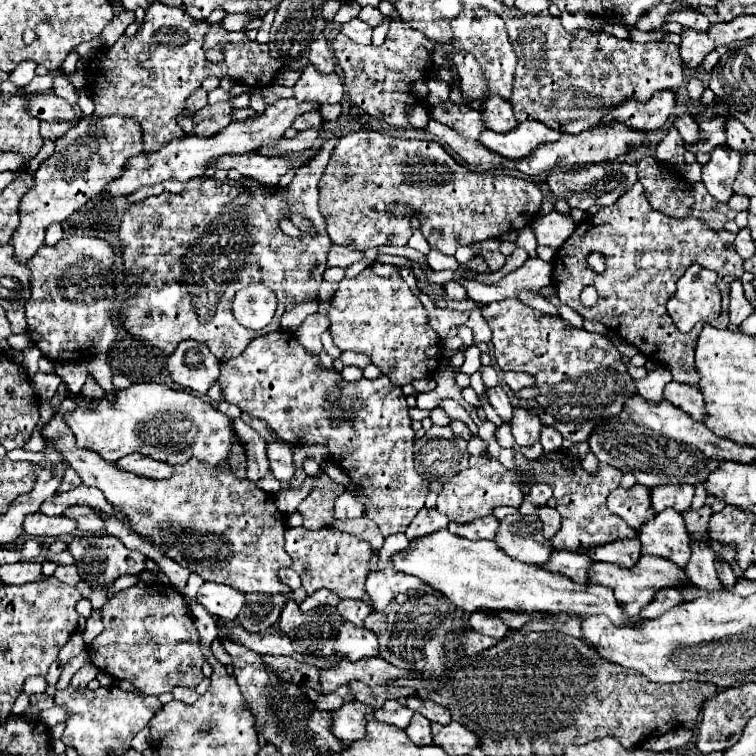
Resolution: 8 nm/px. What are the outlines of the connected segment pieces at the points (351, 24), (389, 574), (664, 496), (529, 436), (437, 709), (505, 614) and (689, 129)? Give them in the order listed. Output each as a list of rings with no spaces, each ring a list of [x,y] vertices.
[[[350,19],[348,23],[342,25],[340,29],[344,35],[348,35],[352,41],[362,43],[362,45],[370,45],[372,43],[372,27],[360,19]]]
[[[390,565],[384,571],[370,571],[366,579],[366,593],[370,595],[370,601],[374,603],[376,611],[384,611],[386,605],[398,595],[406,591],[418,591],[422,589],[422,581],[394,571]]]
[[[662,485],[650,489],[650,501],[656,513],[664,511],[666,507],[676,509],[678,513],[690,509],[694,497],[694,485]]]
[[[518,407],[514,411],[510,425],[512,425],[512,435],[514,435],[516,443],[522,447],[532,447],[540,439],[542,423],[538,423],[538,419],[534,419],[534,415],[530,415],[530,409]]]
[[[408,697],[408,707],[420,715],[424,715],[426,719],[430,721],[436,721],[436,723],[442,723],[442,725],[448,725],[452,719],[450,719],[450,713],[446,707],[434,703],[434,701],[424,701],[424,699],[418,699],[418,697]]]
[[[498,611],[498,615],[502,617],[502,621],[510,627],[510,629],[522,629],[526,623],[528,623],[528,619],[532,617],[532,615],[526,615],[522,613],[512,613],[512,611]]]
[[[678,113],[676,115],[676,119],[674,119],[674,127],[680,131],[680,135],[682,135],[682,139],[686,141],[686,143],[696,143],[698,141],[698,137],[700,137],[700,131],[698,131],[698,125],[696,125],[696,121],[692,119],[692,115],[690,113]]]

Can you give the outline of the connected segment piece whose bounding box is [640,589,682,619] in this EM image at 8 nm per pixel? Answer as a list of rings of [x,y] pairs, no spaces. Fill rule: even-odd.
[[[662,589],[662,591],[658,591],[658,593],[654,595],[652,603],[640,611],[640,615],[652,619],[652,617],[658,617],[658,615],[662,615],[664,611],[672,609],[672,607],[678,605],[678,603],[682,603],[678,591],[674,591],[674,589]]]

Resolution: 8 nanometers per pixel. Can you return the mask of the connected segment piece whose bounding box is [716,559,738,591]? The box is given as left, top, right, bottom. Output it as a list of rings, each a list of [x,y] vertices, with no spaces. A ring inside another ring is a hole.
[[[716,561],[716,571],[718,571],[718,577],[720,577],[720,581],[722,581],[722,585],[724,585],[724,589],[726,591],[732,591],[732,587],[734,587],[734,583],[736,583],[736,575],[734,575],[734,571],[732,571],[732,567],[728,565],[728,563],[724,563],[724,561]]]

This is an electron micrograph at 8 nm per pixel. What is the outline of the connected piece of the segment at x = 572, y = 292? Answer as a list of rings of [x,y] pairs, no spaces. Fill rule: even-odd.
[[[636,181],[616,205],[600,207],[594,219],[576,225],[576,231],[564,241],[554,257],[552,283],[564,305],[578,311],[584,319],[604,323],[620,339],[638,347],[638,351],[652,363],[670,365],[674,381],[696,387],[698,375],[694,375],[694,345],[690,345],[688,333],[684,335],[674,327],[666,311],[666,303],[676,291],[676,281],[692,263],[700,263],[718,273],[722,313],[716,319],[716,327],[726,329],[730,283],[744,273],[742,257],[734,249],[734,235],[726,229],[714,231],[694,217],[674,219],[654,211],[644,195],[642,183]],[[592,251],[600,251],[606,259],[606,269],[600,275],[588,267],[586,259]],[[588,285],[594,285],[598,291],[598,301],[590,309],[580,301],[580,293]]]

